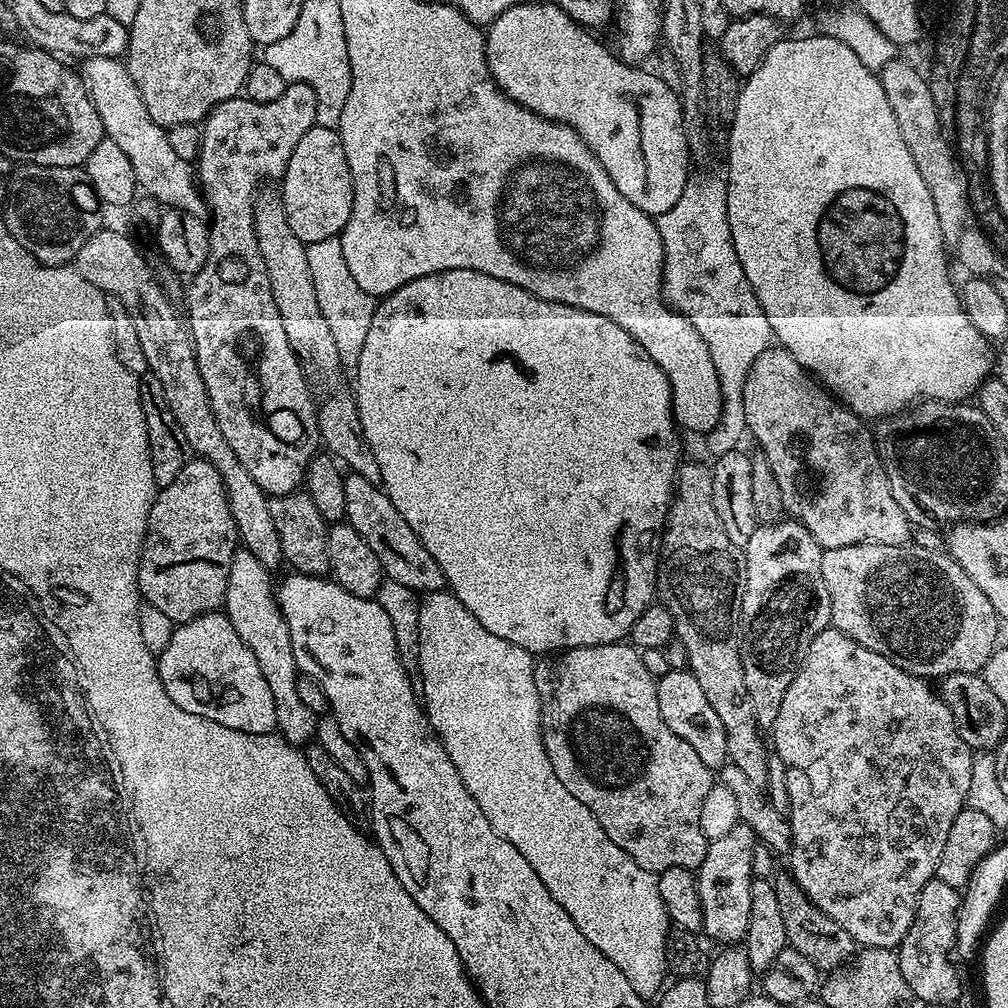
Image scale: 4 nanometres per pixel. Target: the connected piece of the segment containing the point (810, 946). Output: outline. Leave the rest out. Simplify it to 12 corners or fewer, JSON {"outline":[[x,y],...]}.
{"outline":[[775,877],[788,947],[821,973],[845,967],[856,941],[810,902]]}

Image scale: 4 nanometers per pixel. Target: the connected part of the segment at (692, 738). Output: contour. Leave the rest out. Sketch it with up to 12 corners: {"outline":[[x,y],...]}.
{"outline":[[698,678],[657,679],[662,722],[719,770],[726,730]]}

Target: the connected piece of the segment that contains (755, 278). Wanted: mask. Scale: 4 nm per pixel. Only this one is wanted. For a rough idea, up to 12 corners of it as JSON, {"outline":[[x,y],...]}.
{"outline":[[782,38],[734,254],[865,422],[993,375],[879,75]]}

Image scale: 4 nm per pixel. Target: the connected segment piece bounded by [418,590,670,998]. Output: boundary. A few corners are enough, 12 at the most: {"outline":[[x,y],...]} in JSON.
{"outline":[[420,596],[422,703],[486,822],[634,994],[658,875],[558,782],[533,653]]}

